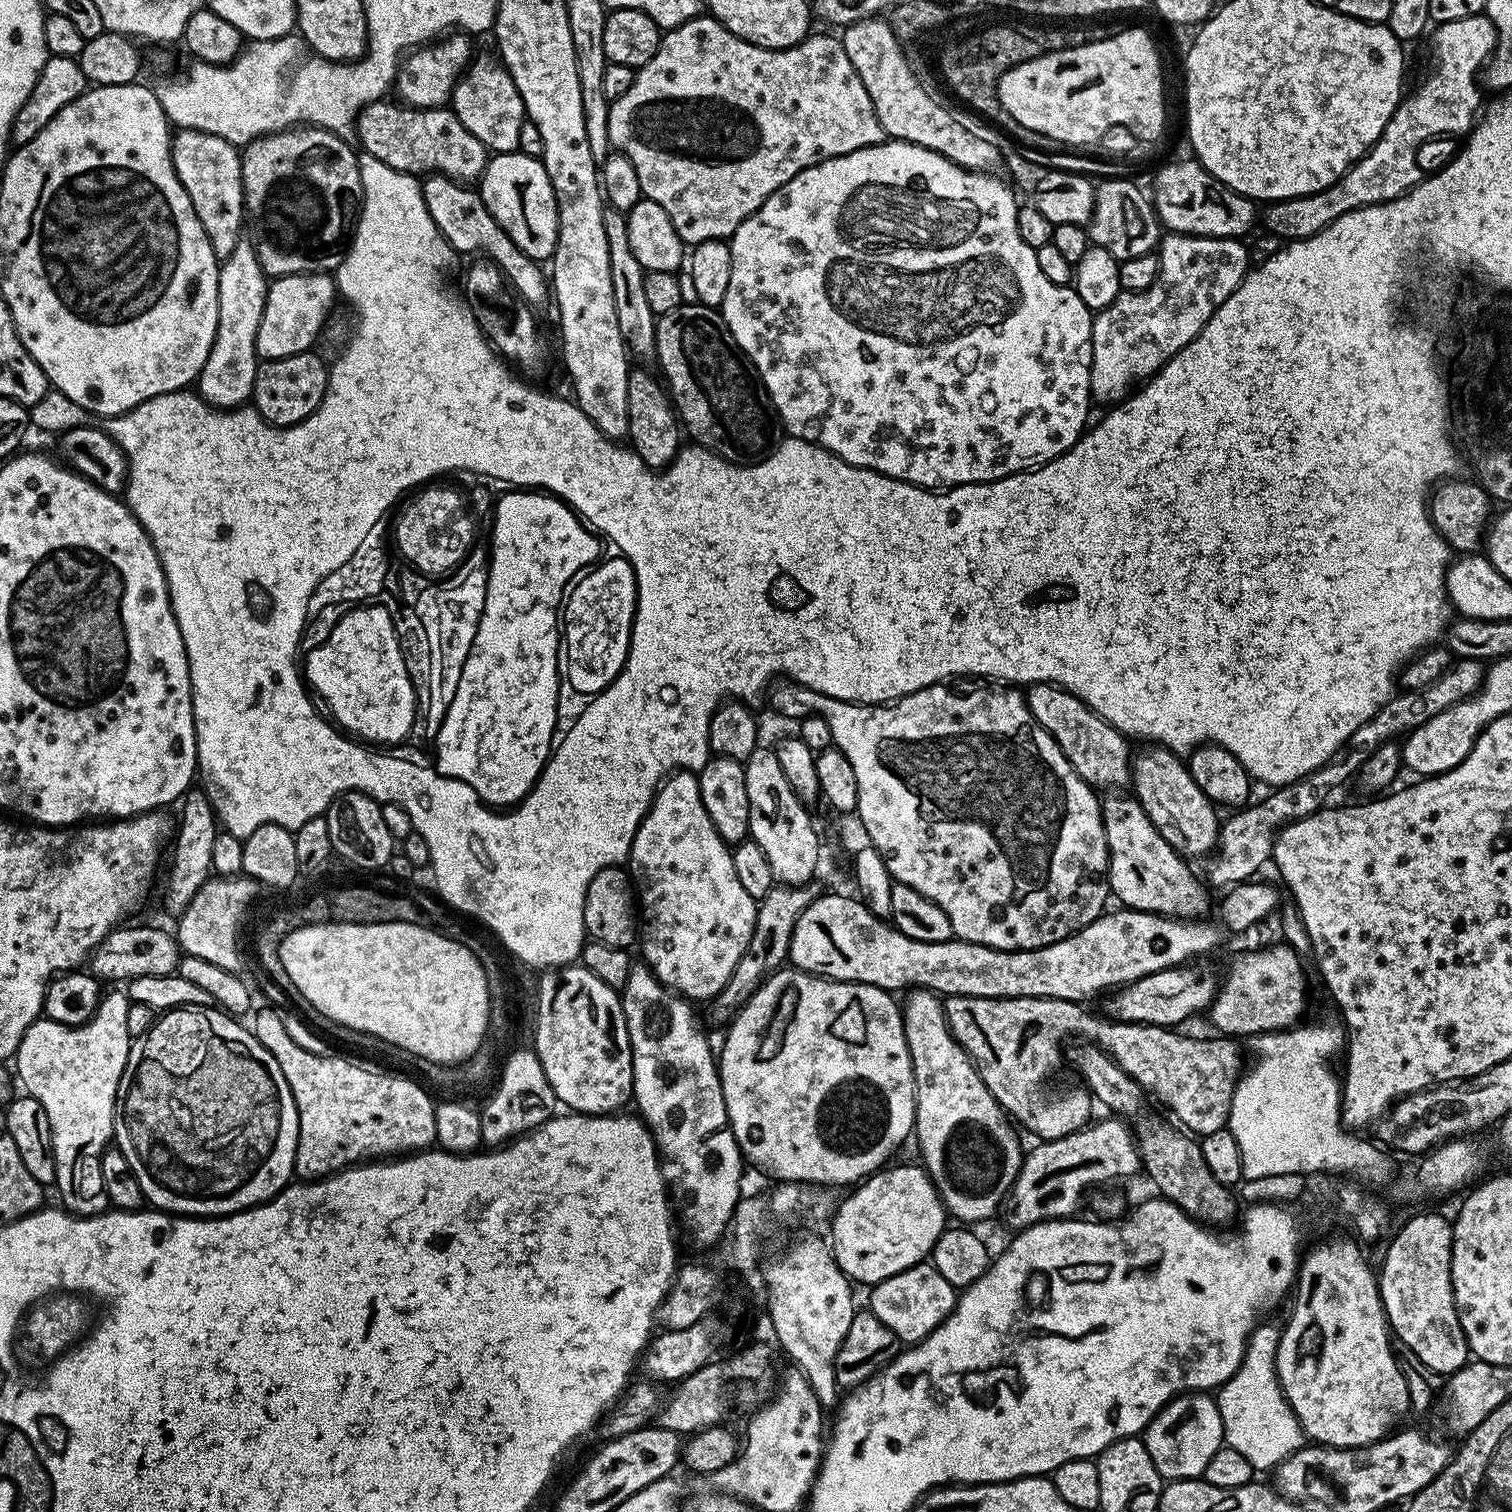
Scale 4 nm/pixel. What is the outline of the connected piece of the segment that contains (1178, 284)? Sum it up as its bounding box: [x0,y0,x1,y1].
[1090,232,1249,401]

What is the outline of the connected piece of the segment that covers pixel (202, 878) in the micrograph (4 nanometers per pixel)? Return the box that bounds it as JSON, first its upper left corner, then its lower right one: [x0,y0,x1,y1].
[164,786,218,914]

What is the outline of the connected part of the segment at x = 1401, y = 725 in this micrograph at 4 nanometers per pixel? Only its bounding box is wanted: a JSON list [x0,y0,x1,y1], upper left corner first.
[1207,659,1485,889]

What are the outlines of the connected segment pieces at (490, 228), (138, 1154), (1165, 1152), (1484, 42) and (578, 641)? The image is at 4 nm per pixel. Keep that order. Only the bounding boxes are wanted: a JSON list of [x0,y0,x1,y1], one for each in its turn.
[[422,174,550,306],[112,1004,298,1218],[1134,1116,1237,1222],[1262,14,1497,241],[572,528,636,690]]

